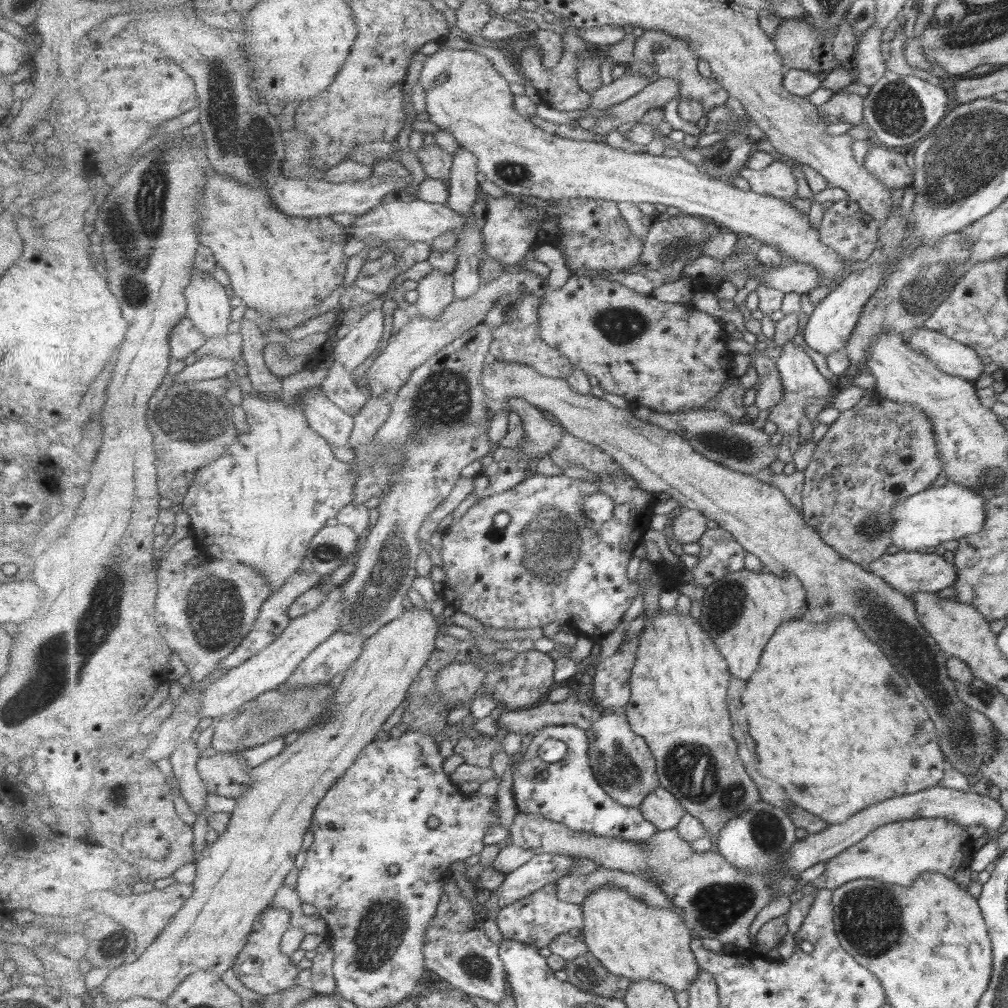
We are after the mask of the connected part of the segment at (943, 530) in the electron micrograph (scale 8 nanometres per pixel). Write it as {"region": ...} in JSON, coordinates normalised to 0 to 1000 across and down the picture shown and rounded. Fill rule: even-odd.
{"region":[[[940,477],[935,482],[922,483],[913,489],[891,496],[883,514],[885,515],[886,542],[893,547],[913,547],[941,536],[951,536],[973,526],[977,516],[976,497],[961,484]]]}

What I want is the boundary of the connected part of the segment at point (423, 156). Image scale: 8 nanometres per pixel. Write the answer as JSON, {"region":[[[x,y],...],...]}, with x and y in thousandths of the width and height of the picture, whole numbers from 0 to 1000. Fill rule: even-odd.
{"region":[[[430,142],[425,146],[417,145],[413,155],[423,171],[423,176],[445,182],[450,164],[449,154],[445,154]]]}

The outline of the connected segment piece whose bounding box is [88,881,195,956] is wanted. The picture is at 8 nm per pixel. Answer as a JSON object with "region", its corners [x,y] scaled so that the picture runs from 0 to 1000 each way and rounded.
{"region":[[[174,874],[167,880],[152,882],[145,886],[124,888],[118,884],[94,884],[94,887],[89,887],[87,891],[89,891],[89,897],[92,897],[90,903],[104,905],[104,907],[112,909],[118,917],[136,929],[136,940],[133,940],[132,946],[140,948],[148,940],[148,937],[163,925],[162,921],[167,919],[171,911],[182,901],[184,895],[192,888],[192,885],[192,877],[182,877]]]}

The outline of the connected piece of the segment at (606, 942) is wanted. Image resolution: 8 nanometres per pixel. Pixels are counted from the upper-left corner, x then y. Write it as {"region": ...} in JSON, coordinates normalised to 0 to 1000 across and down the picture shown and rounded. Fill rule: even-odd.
{"region":[[[614,880],[589,883],[576,898],[580,912],[579,935],[608,966],[627,973],[657,974],[670,984],[683,983],[694,968],[696,960],[687,943],[689,930],[675,907],[644,899],[643,895]]]}

